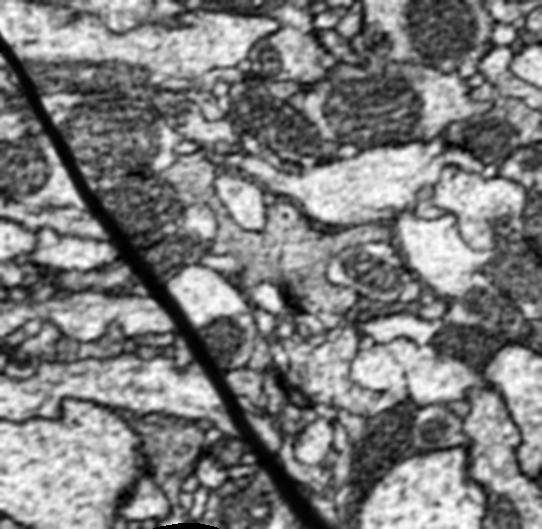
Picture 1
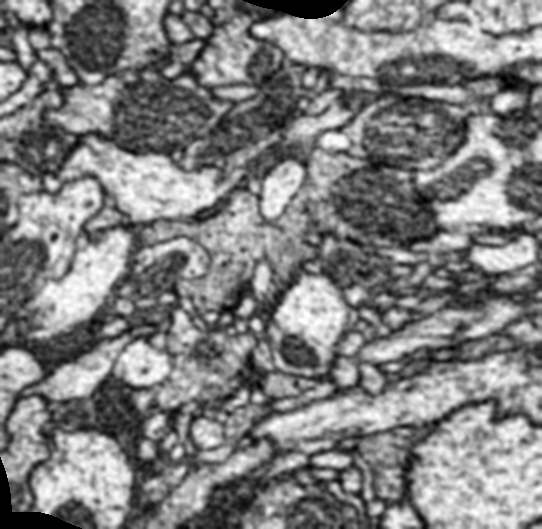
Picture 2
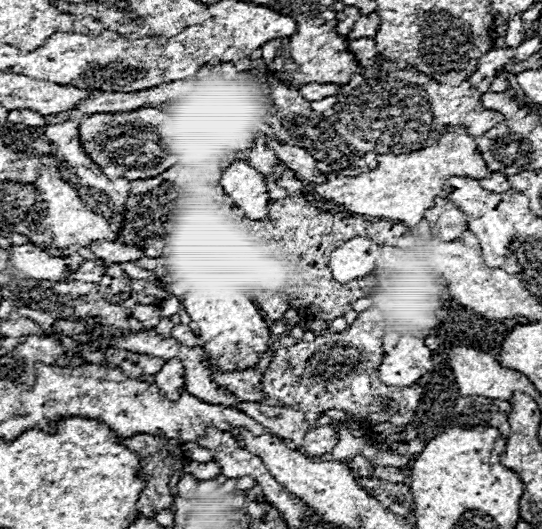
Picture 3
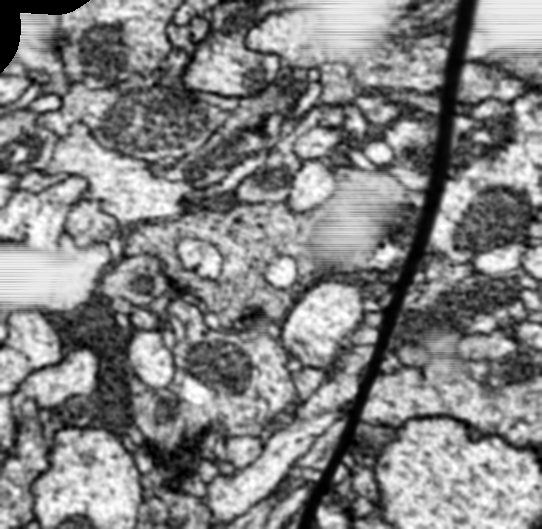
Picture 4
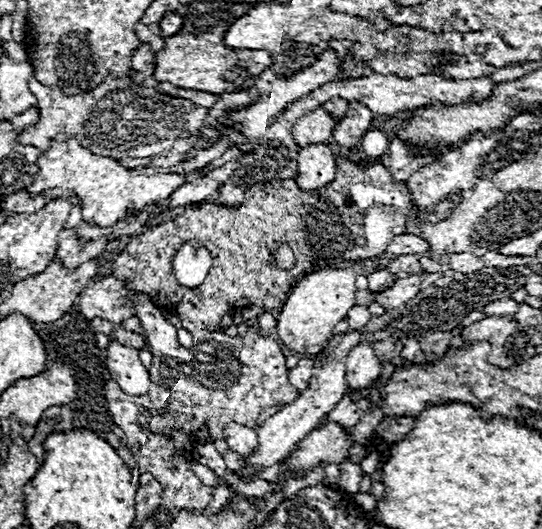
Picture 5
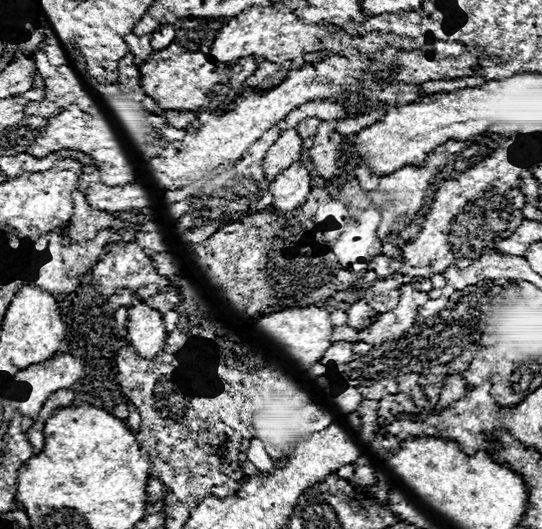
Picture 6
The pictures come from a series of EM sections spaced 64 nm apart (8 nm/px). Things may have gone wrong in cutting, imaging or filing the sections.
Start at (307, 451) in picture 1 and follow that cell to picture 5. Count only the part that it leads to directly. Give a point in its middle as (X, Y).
(244, 441)

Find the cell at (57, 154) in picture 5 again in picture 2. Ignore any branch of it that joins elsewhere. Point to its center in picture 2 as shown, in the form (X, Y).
(150, 188)

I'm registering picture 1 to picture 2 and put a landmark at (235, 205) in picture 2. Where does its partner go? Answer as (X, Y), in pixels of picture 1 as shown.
(292, 212)

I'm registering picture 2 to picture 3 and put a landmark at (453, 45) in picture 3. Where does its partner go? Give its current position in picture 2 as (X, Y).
(83, 43)

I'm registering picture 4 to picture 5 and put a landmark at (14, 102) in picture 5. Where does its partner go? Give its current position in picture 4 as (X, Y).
(34, 91)

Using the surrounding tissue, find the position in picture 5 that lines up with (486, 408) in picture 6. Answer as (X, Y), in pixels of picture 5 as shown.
(485, 374)

